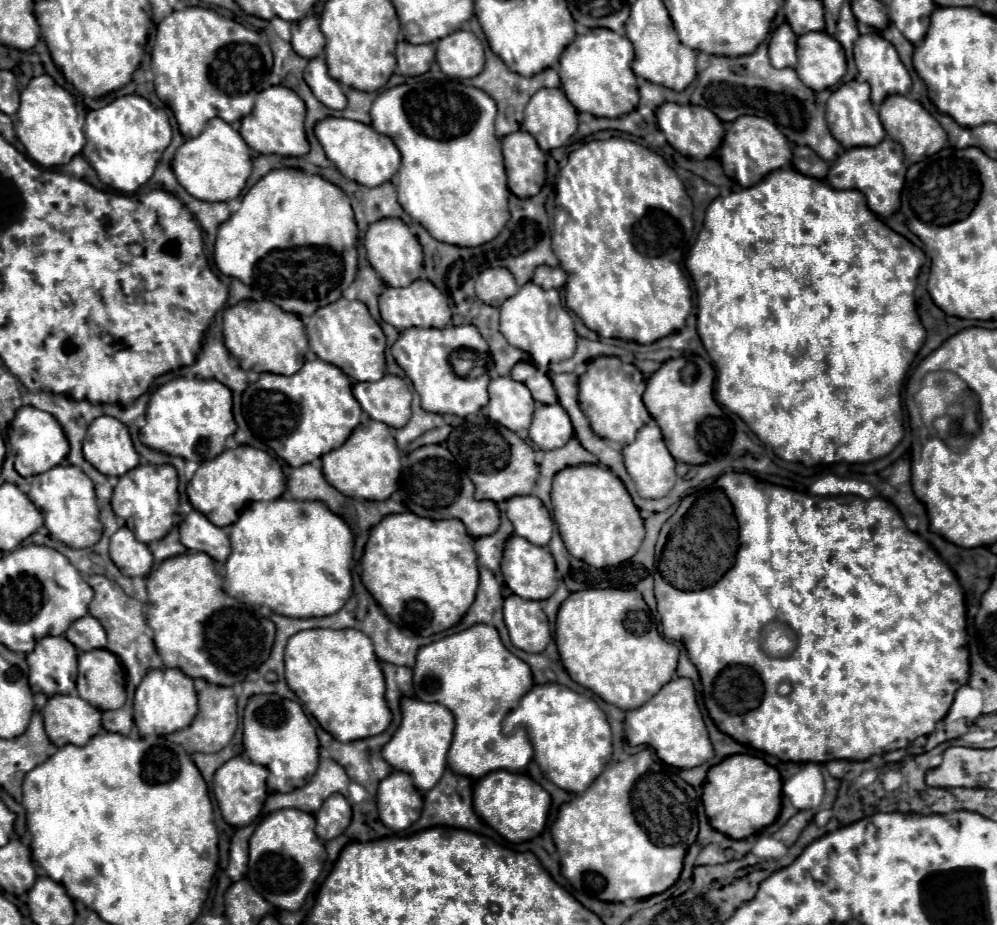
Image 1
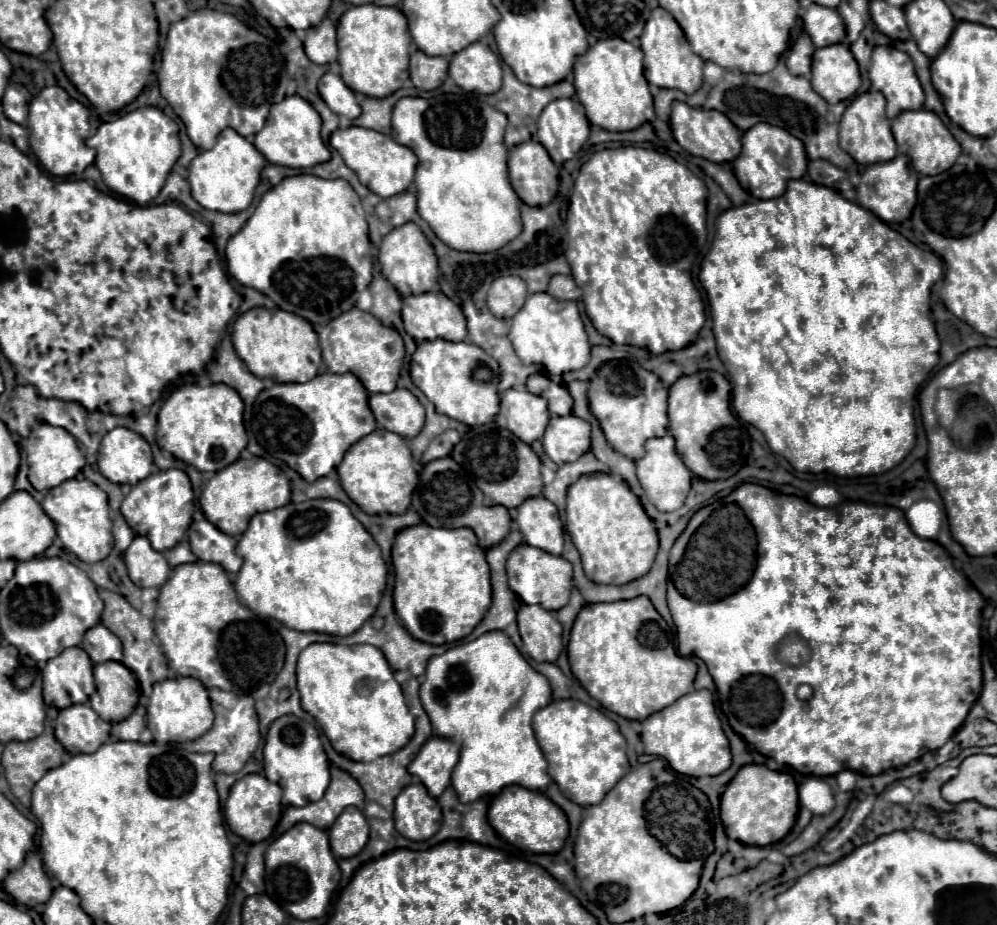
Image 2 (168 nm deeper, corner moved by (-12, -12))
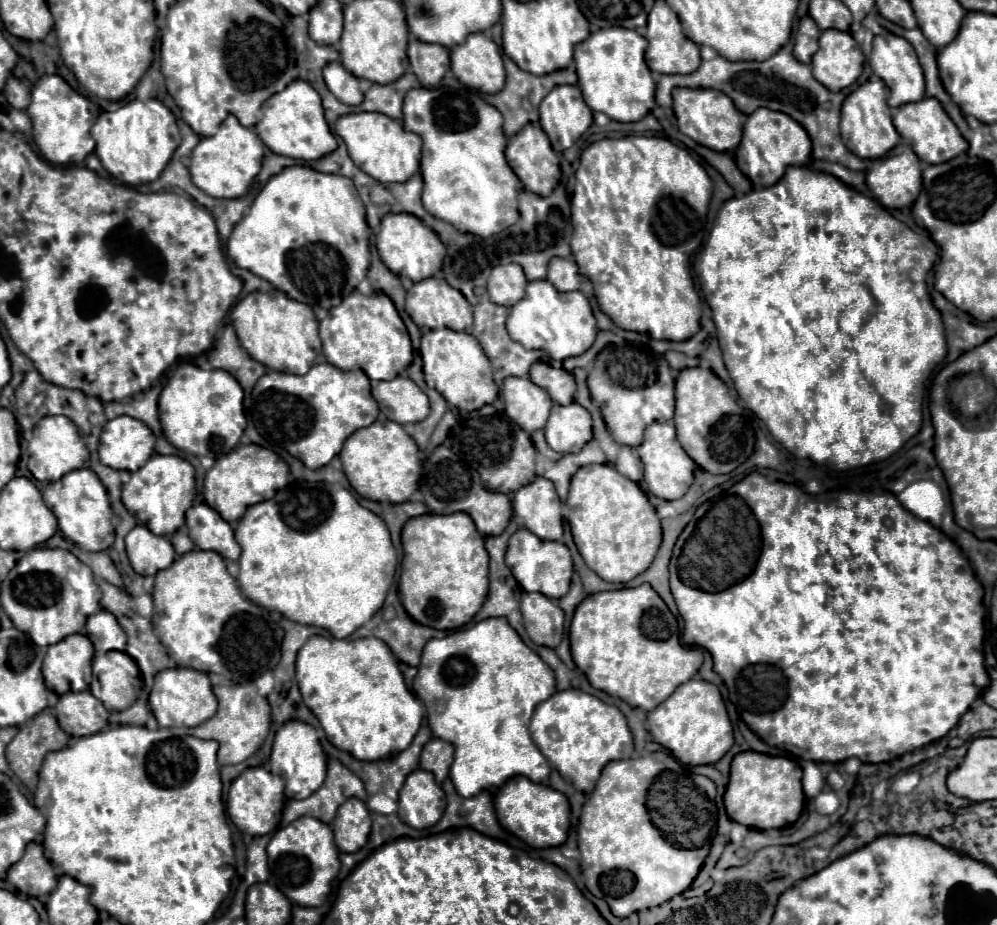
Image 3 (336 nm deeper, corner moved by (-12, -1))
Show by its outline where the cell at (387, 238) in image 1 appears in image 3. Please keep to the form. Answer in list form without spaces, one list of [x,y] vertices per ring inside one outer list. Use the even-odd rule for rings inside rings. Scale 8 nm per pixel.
[[[386,213],[382,217],[380,233],[376,235],[376,247],[380,259],[386,263],[386,267],[392,273],[408,277],[412,281],[422,281],[426,277],[432,277],[442,267],[446,255],[446,247],[440,241],[440,237],[410,213]]]

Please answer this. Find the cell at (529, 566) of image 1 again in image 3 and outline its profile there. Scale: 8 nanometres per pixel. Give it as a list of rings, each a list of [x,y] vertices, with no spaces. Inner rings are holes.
[[[518,529],[510,541],[506,551],[506,565],[510,567],[516,581],[524,591],[538,591],[550,599],[560,599],[570,589],[572,579],[572,557],[564,543],[560,541],[540,541],[532,531]]]

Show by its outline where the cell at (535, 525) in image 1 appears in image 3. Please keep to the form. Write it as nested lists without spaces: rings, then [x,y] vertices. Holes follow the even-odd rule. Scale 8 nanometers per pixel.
[[[536,477],[532,483],[518,489],[512,497],[514,515],[522,519],[522,525],[544,541],[562,539],[562,503],[556,495],[552,481]]]

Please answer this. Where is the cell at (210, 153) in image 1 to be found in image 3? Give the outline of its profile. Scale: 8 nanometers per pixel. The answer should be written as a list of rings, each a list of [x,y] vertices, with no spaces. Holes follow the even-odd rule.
[[[228,115],[214,137],[202,137],[200,143],[194,147],[190,157],[192,183],[210,197],[222,199],[242,197],[252,185],[254,177],[260,173],[262,157],[264,157],[264,143],[260,141],[260,137],[252,129],[240,125],[240,121],[234,115]]]

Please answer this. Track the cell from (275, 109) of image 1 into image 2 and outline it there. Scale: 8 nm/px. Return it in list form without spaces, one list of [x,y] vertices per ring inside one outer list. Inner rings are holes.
[[[294,94],[270,108],[266,126],[256,134],[254,146],[272,164],[290,166],[290,168],[310,168],[322,164],[330,160],[330,150],[324,146],[320,138],[320,124],[322,120],[318,112],[304,98]]]

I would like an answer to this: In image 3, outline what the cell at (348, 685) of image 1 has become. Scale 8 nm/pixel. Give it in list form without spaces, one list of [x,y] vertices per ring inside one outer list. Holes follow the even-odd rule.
[[[314,635],[298,651],[296,681],[308,709],[318,717],[328,741],[360,761],[396,757],[414,739],[424,705],[406,687],[390,647],[376,639],[334,639]]]

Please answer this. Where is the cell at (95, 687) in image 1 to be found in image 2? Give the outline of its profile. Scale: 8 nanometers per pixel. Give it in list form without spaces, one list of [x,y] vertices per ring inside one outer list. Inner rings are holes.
[[[116,661],[96,664],[93,674],[96,691],[89,699],[92,708],[112,724],[126,720],[140,698],[136,676]]]

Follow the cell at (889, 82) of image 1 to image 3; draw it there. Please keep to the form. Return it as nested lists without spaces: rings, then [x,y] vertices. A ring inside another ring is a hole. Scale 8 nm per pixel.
[[[894,33],[876,35],[874,37],[874,47],[872,47],[872,53],[870,53],[870,67],[890,87],[890,99],[888,99],[890,107],[900,107],[904,103],[914,103],[914,101],[920,101],[924,97],[922,67],[918,63],[916,51],[912,49],[912,45],[904,37],[898,37]]]

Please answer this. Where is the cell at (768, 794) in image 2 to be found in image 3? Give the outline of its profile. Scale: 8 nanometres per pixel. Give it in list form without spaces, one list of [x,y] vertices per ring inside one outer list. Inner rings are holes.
[[[756,751],[738,753],[732,759],[730,783],[724,793],[726,813],[732,821],[762,831],[782,829],[798,819],[804,807],[804,799],[806,797],[802,791],[802,769],[796,761],[788,757],[770,757]]]

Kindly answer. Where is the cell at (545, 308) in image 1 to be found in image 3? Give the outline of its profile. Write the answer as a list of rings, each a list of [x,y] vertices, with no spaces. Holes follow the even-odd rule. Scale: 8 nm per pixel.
[[[530,281],[526,285],[526,297],[510,309],[506,329],[510,337],[526,349],[542,349],[556,361],[582,355],[594,343],[598,333],[586,295],[580,291],[560,293],[550,281]]]

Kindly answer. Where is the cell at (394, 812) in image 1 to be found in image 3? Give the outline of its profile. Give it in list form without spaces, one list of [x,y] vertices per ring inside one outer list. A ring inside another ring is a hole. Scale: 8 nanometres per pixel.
[[[424,769],[412,771],[400,789],[398,817],[414,829],[426,829],[438,823],[444,809],[446,795],[432,773]]]

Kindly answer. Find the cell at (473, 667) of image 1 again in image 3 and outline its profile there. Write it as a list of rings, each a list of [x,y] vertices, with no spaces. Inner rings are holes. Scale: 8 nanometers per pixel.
[[[490,617],[442,639],[430,639],[422,651],[422,661],[414,679],[414,693],[426,705],[428,725],[434,737],[448,741],[454,747],[450,779],[460,797],[468,799],[488,787],[500,787],[508,781],[508,777],[516,775],[524,775],[536,783],[548,781],[550,763],[534,745],[528,731],[528,721],[534,707],[556,693],[554,671],[530,647],[524,645],[520,635],[504,617]],[[452,689],[458,689],[458,693],[450,695]],[[438,697],[444,697],[444,701],[438,703]]]

